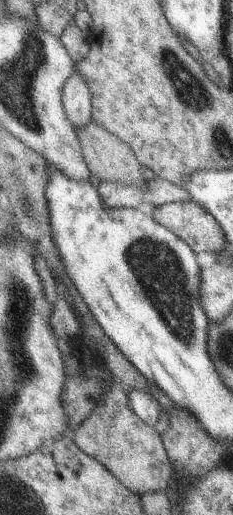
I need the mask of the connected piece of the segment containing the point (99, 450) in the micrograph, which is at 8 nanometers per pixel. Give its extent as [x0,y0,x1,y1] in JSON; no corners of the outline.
[71,387,171,496]

